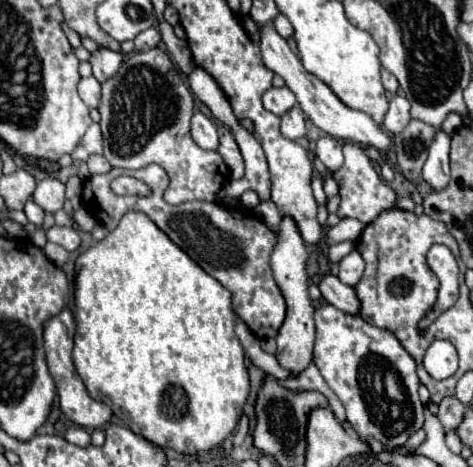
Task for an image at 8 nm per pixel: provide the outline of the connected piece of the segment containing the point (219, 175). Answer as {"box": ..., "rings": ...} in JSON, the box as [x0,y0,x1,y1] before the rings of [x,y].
{"box":[98,48,230,204],"rings":[[[150,48],[126,56],[120,70],[102,82],[98,112],[102,116],[104,158],[112,166],[136,170],[148,164],[160,164],[170,176],[170,186],[166,190],[168,204],[182,204],[188,200],[216,202],[216,192],[230,178],[228,168],[218,152],[202,150],[190,138],[194,98],[178,70],[174,72],[164,50]]]}

